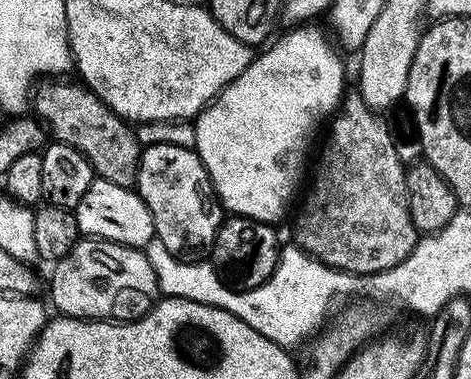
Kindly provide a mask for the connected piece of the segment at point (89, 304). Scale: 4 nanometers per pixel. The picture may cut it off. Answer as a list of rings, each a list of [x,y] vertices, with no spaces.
[[[78,238],[70,252],[58,260],[52,269],[49,295],[61,310],[58,312],[70,319],[125,321],[140,316],[147,304],[159,295],[155,269],[151,269],[151,261],[144,250],[125,247],[122,243]]]

